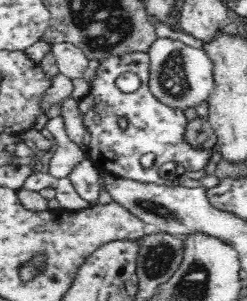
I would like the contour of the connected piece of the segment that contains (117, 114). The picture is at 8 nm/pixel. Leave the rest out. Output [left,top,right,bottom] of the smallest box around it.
[78,53,211,187]

